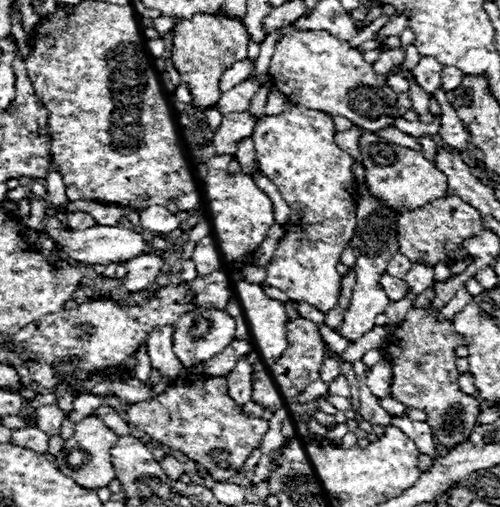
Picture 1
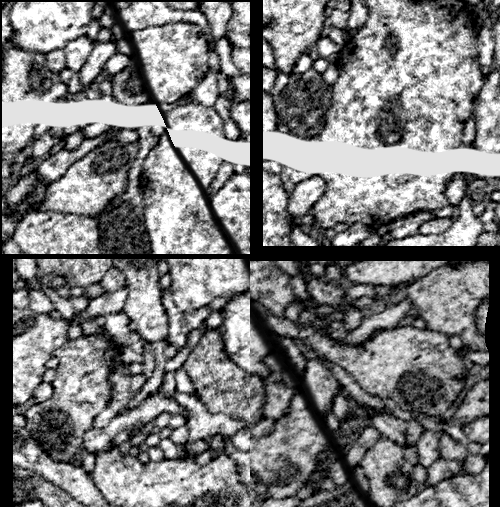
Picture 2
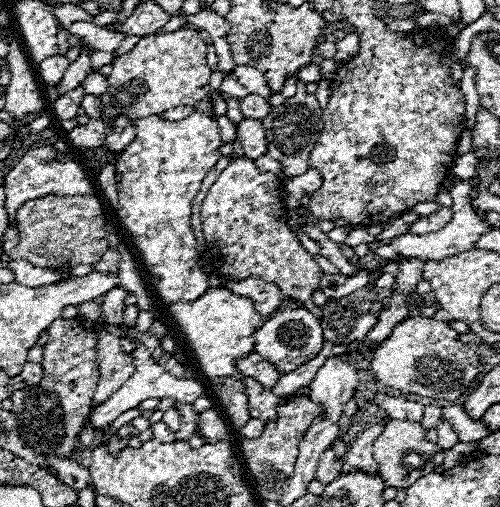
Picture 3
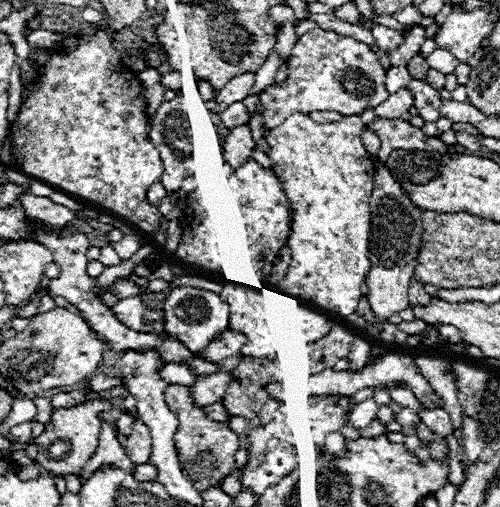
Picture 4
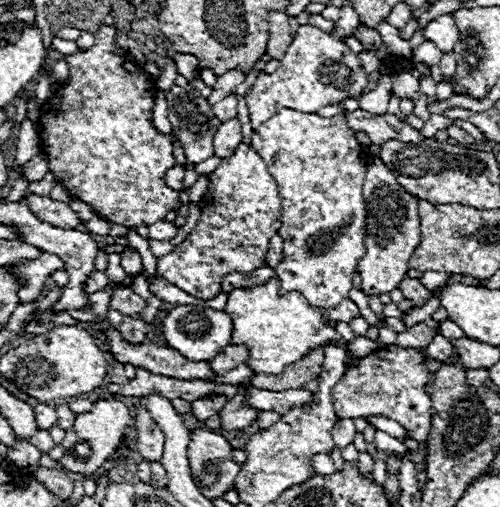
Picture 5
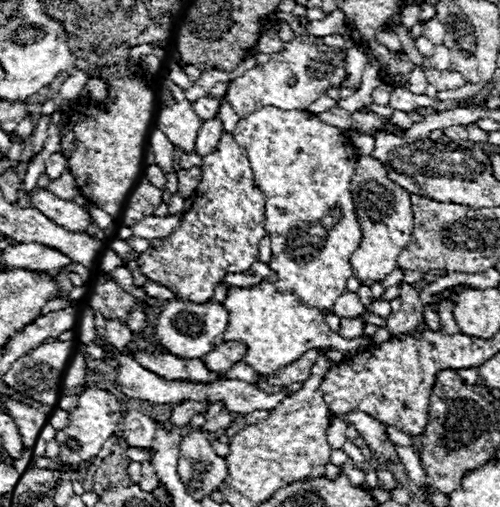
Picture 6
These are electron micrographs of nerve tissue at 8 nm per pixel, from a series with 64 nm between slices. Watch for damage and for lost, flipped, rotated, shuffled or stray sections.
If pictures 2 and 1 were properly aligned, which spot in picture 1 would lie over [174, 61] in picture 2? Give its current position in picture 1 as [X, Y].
[300, 70]

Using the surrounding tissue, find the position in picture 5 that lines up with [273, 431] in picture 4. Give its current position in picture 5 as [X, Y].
[274, 441]

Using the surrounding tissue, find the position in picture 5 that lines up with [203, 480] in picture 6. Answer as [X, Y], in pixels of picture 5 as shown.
[215, 484]

